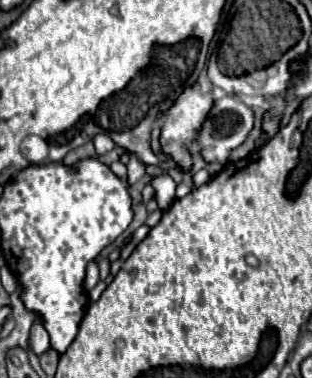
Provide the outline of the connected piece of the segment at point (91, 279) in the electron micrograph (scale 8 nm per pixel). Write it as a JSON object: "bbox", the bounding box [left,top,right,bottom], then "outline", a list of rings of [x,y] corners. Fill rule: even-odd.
{"bbox":[83,261,100,291],"outline":[[[89,261],[89,265],[87,265],[87,273],[85,273],[85,281],[83,281],[83,287],[87,289],[87,291],[91,291],[95,285],[97,285],[97,281],[100,280],[99,269],[97,269],[97,263],[95,261]]]}

